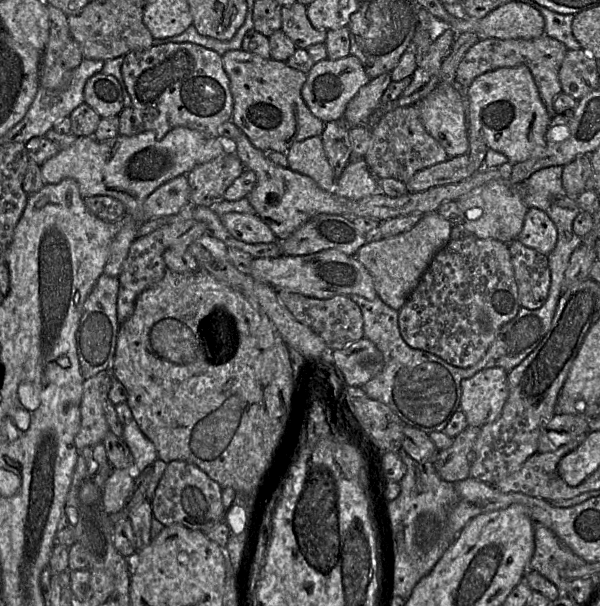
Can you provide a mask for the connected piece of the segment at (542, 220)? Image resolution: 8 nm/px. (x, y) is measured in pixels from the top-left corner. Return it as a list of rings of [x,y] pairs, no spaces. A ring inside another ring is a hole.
[[[529,208],[517,237],[523,245],[548,256],[557,243],[557,228],[546,212]]]

